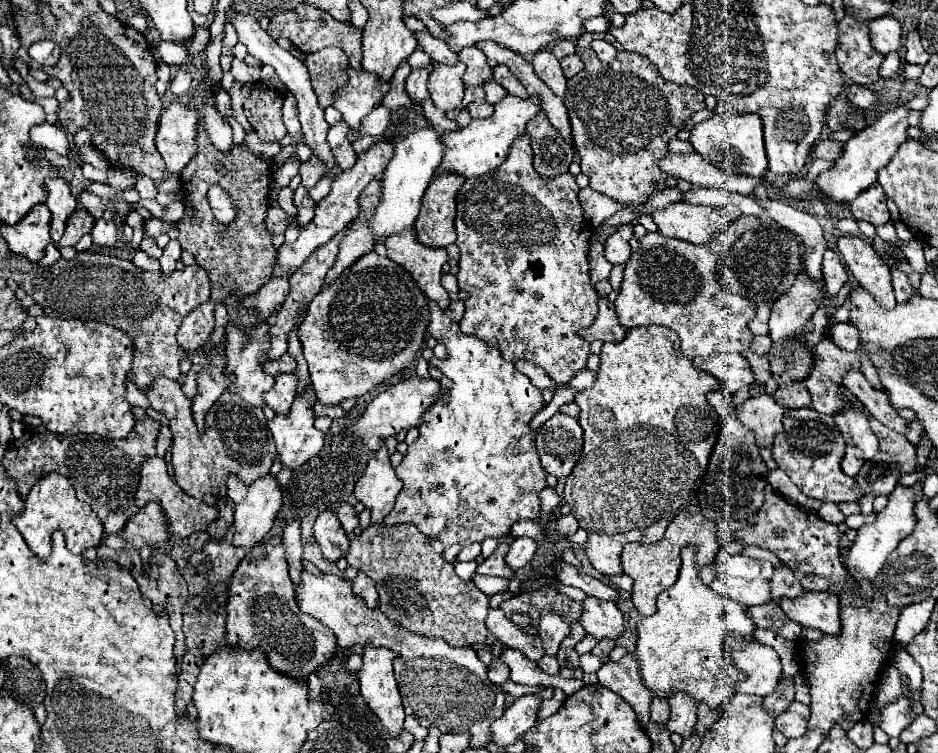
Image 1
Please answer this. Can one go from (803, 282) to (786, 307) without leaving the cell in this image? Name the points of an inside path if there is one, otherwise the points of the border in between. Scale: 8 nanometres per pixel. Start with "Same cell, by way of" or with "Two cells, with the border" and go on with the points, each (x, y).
Same cell, by way of (799, 301)

